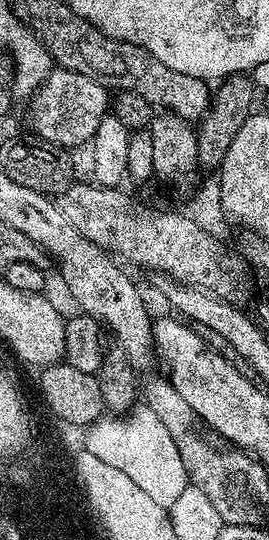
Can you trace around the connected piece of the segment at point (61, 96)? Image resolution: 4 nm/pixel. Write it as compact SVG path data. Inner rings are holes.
M54 68L40 83L29 99L30 126L39 134L43 143L59 148L71 148L81 142L89 143L94 137L100 120L107 117L111 95L102 83L80 72Z

